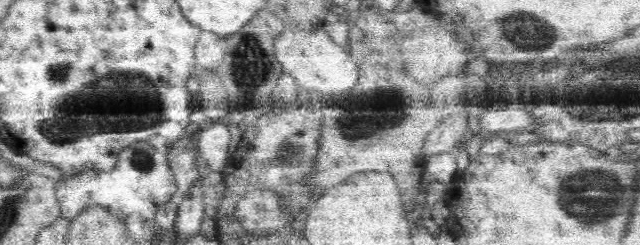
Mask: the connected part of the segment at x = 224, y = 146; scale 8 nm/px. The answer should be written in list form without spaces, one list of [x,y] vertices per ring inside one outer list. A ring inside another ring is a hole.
[[[225,120],[204,125],[196,149],[208,164],[211,172],[220,174],[225,169],[231,146],[234,146],[230,139],[231,134]]]

